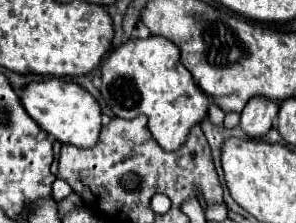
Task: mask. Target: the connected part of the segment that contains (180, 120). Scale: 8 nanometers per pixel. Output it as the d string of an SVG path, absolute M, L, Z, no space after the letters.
M149 36L145 40L127 40L123 46L119 46L101 66L101 94L107 104L111 104L117 118L135 118L139 114L149 118L149 130L153 138L163 146L163 150L179 150L183 146L183 140L187 140L187 134L191 132L191 126L203 122L207 118L209 110L209 96L199 90L195 80L191 78L191 72L179 62L179 48L169 42L163 36Z

